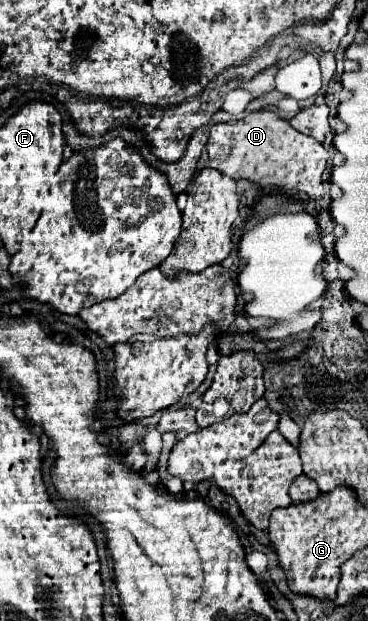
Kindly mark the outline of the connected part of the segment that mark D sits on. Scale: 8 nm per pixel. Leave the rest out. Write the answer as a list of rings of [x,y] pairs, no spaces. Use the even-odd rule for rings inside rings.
[[[255,110],[237,122],[213,124],[209,130],[207,152],[209,166],[233,180],[247,178],[261,186],[285,186],[305,192],[311,198],[321,198],[325,194],[321,176],[327,166],[327,152],[323,144],[299,130],[293,130],[287,120],[279,118],[271,110]]]

